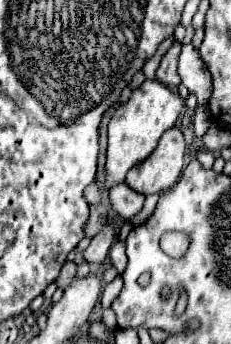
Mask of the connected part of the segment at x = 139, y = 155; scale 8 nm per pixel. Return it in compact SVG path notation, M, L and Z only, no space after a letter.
M146 79L132 97L122 103L108 123L108 153L106 153L106 185L112 187L124 181L130 167L144 161L156 147L162 133L176 125L184 107L184 97L160 83L158 79Z

